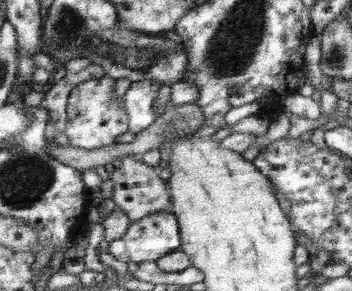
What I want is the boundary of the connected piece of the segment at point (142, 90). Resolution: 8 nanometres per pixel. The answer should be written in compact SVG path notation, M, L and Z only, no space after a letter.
M137 81L131 83L122 97L124 108L128 113L128 130L139 133L146 130L157 118L153 114L153 98L159 89L154 81Z

